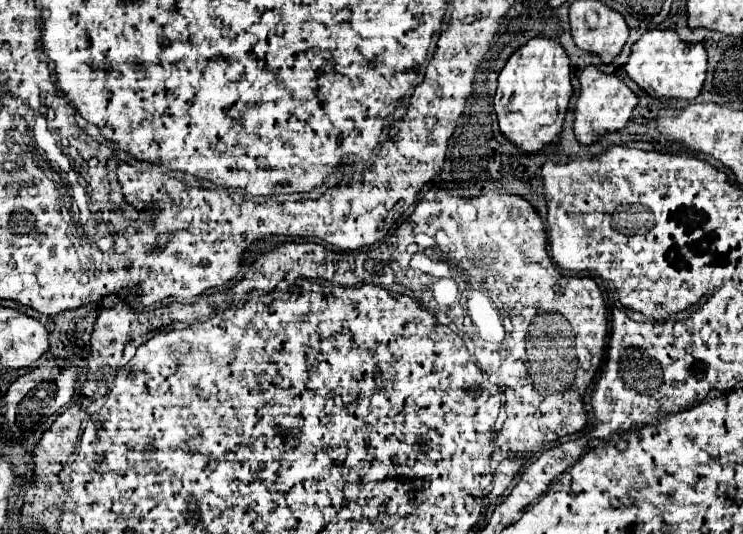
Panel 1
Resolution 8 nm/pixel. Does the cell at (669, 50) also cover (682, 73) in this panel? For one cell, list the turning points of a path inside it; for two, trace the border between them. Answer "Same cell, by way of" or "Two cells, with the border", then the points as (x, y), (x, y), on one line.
Same cell, by way of (678, 74)

